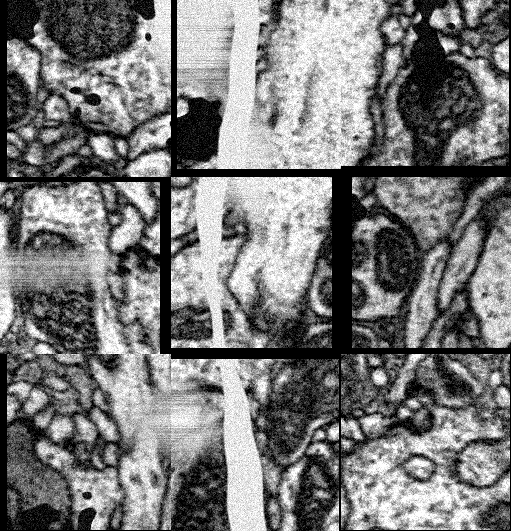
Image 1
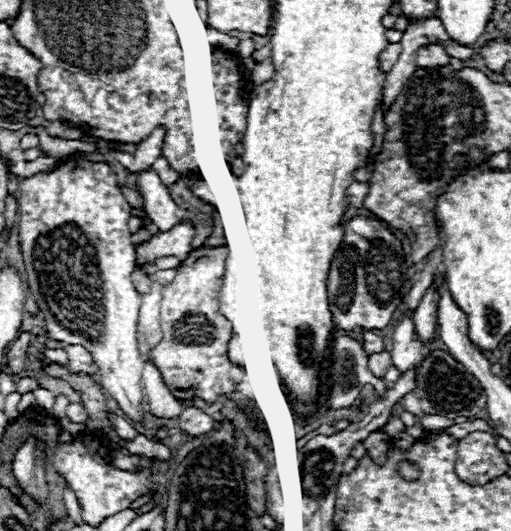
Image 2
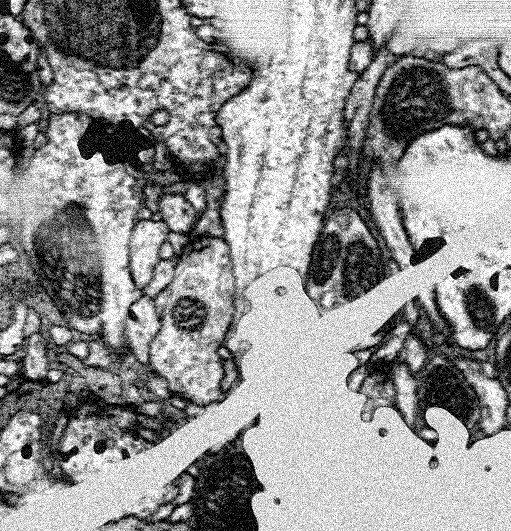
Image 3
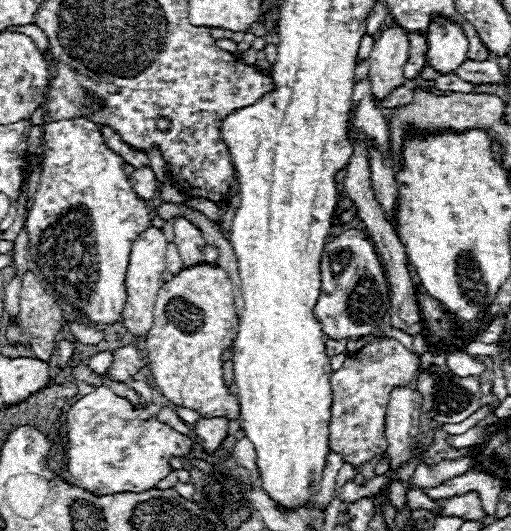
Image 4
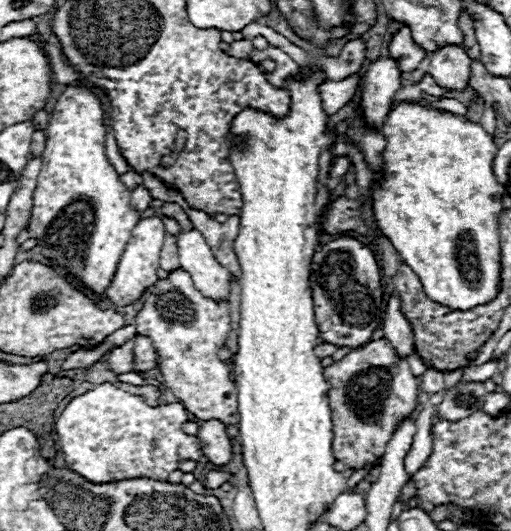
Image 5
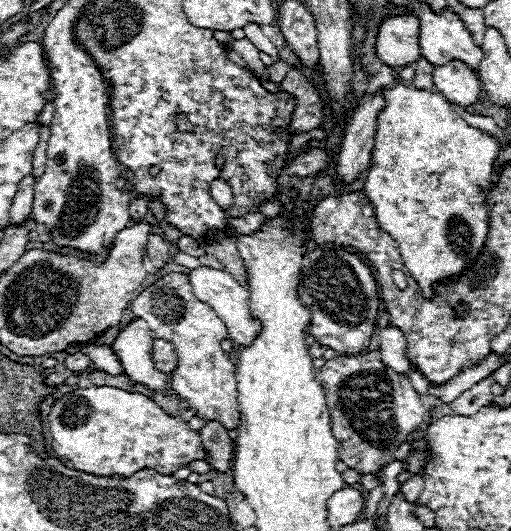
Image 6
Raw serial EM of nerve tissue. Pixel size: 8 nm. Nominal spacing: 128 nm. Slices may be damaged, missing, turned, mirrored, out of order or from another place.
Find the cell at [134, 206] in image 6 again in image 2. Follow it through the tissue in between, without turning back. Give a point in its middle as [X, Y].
[148, 152]

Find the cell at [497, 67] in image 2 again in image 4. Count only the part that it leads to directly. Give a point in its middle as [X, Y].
[478, 51]

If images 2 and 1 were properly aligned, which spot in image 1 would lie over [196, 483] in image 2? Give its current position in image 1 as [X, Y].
[188, 485]

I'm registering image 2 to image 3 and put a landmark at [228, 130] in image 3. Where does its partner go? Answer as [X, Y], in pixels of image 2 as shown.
[246, 142]

